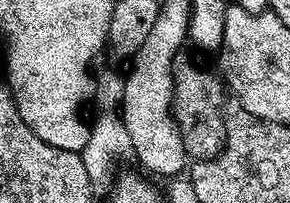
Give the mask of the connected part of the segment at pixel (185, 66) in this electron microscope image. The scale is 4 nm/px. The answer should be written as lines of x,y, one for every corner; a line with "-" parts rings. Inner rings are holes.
181,51
172,61
172,117
180,132
185,154
192,161
209,161
224,150
228,138
226,135
228,118
226,108
224,109
226,85
215,72
212,74
210,70
203,69
186,54
187,52

